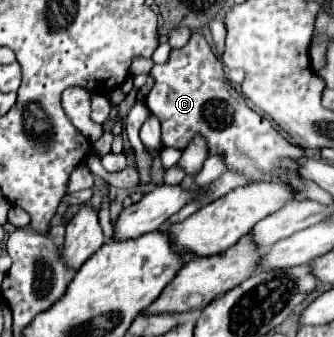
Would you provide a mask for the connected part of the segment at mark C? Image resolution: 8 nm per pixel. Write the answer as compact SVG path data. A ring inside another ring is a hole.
M193 34L191 36L191 40L189 40L189 44L185 46L185 48L181 48L181 50L171 50L171 56L169 56L169 62L167 64L163 64L163 66L159 66L159 64L155 64L153 66L153 70L151 70L151 76L155 78L155 86L151 88L151 92L147 94L147 98L145 98L145 104L147 104L147 108L149 110L153 110L155 112L155 116L159 118L159 122L161 122L161 148L177 148L177 150L185 150L187 148L187 144L197 136L197 134L201 134L205 140L207 140L207 146L209 146L209 156L215 156L215 154L221 154L223 156L223 160L225 160L225 166L227 166L227 170L229 172L235 172L235 174L243 174L243 176L247 176L249 178L249 182L277 182L277 184L287 184L287 186L291 186L289 182L287 182L287 178L283 176L283 172L285 170L289 170L289 172L293 172L293 168L289 168L289 166L283 166L283 160L289 160L289 162L299 162L301 158L307 158L307 154L305 154L305 150L303 148L299 148L299 146L295 146L295 144L291 144L289 140L285 140L275 128L273 128L273 124L265 118L265 116L261 116L259 112L255 112L255 110L251 110L247 104L245 104L245 98L231 86L231 82L227 80L227 76L225 76L225 70L223 70L223 64L219 62L219 58L211 52L211 46L207 44L207 40L201 36L201 34Z

